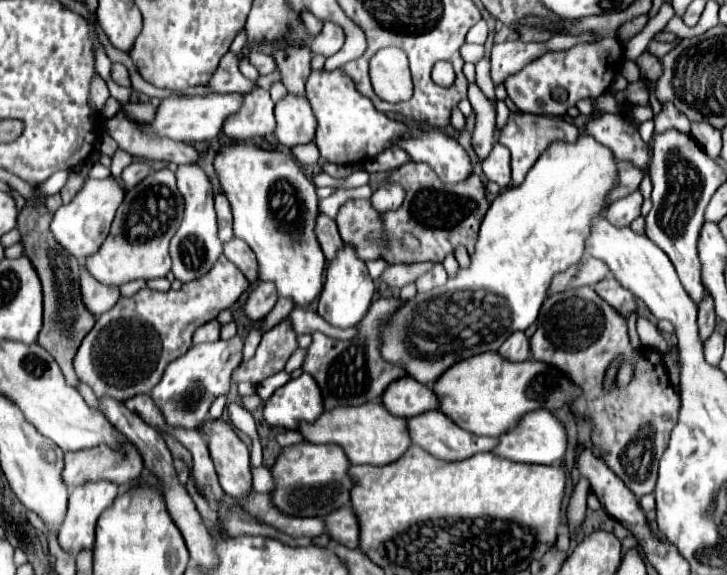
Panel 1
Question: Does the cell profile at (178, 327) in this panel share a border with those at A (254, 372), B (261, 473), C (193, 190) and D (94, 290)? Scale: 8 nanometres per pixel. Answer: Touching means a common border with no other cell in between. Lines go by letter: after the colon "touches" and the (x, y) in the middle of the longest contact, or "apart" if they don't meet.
A: apart
B: apart
C: touches (206, 272)
D: touches (110, 308)

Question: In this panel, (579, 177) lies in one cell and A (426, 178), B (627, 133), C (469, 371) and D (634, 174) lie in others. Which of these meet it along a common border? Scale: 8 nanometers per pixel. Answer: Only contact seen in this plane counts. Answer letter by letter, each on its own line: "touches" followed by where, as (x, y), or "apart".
A: touches (479, 229)
B: touches (601, 143)
C: touches (461, 361)
D: touches (618, 181)

